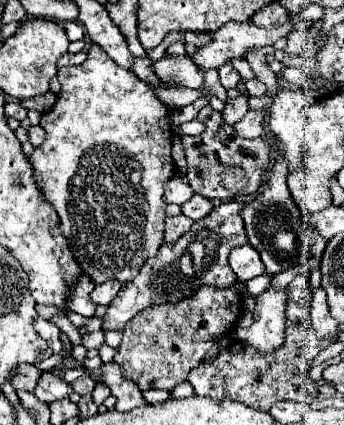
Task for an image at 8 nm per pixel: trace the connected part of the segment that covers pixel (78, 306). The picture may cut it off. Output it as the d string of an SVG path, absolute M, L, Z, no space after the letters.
M80 275L74 283L72 283L72 289L68 291L68 305L66 309L70 313L80 313L82 317L92 317L94 311L96 311L96 305L92 305L92 299L90 299L90 293L92 293L94 285L92 281L88 281L88 277Z

